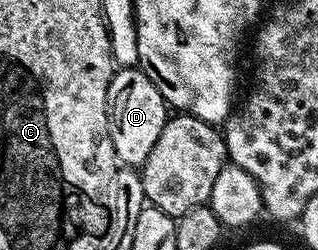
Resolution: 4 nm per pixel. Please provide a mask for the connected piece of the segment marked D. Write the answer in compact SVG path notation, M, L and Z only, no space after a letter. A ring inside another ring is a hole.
M138 66L121 67L113 73L110 90L107 91L107 106L117 161L127 167L141 167L150 156L170 114L161 92Z

